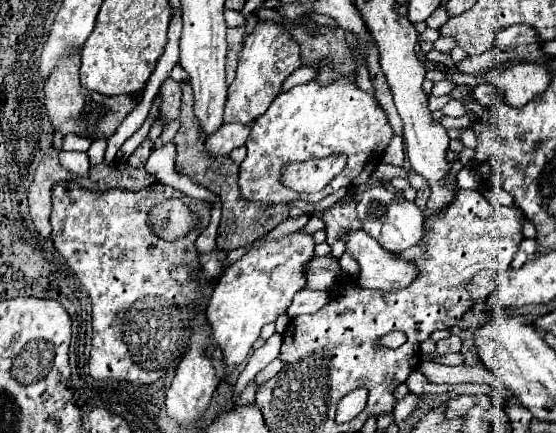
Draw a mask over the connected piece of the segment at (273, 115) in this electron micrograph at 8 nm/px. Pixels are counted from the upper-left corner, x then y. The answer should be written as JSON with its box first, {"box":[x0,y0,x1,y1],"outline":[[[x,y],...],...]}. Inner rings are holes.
{"box":[240,79,394,203],"outline":[[[340,79],[328,87],[320,87],[314,81],[296,85],[290,91],[280,93],[266,113],[252,123],[250,137],[246,141],[248,155],[240,165],[240,193],[244,199],[264,203],[288,203],[294,199],[318,203],[342,187],[356,189],[366,183],[376,165],[382,161],[392,137],[394,131],[386,113],[378,107],[372,95],[356,87],[352,79]],[[330,155],[344,155],[346,167],[322,191],[298,193],[290,191],[282,183],[282,171],[286,165]]]}

